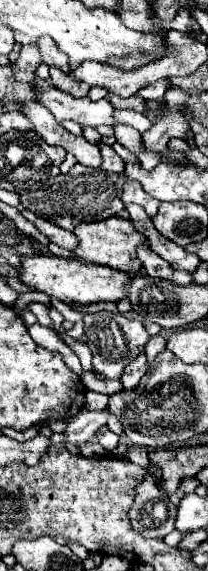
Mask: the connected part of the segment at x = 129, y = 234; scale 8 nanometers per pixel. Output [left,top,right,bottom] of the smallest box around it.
[74,217,146,275]

